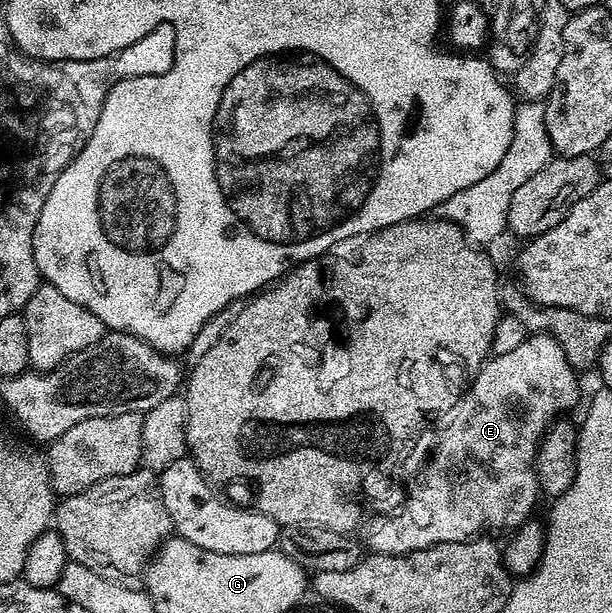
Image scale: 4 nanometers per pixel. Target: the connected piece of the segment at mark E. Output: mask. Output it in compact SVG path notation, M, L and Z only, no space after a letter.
M546 333L529 335L507 354L490 356L465 394L440 418L441 430L437 433L433 454L421 469L425 481L419 482L410 493L408 490L403 507L392 515L370 516L370 521L368 518L360 526L359 537L364 548L369 553L403 555L448 541L469 541L482 534L492 534L492 529L520 529L534 516L533 504L539 498L537 472L533 469L537 448L550 425L568 414L565 413L568 409L576 407L581 397L577 377L578 370L567 363L563 347Z

